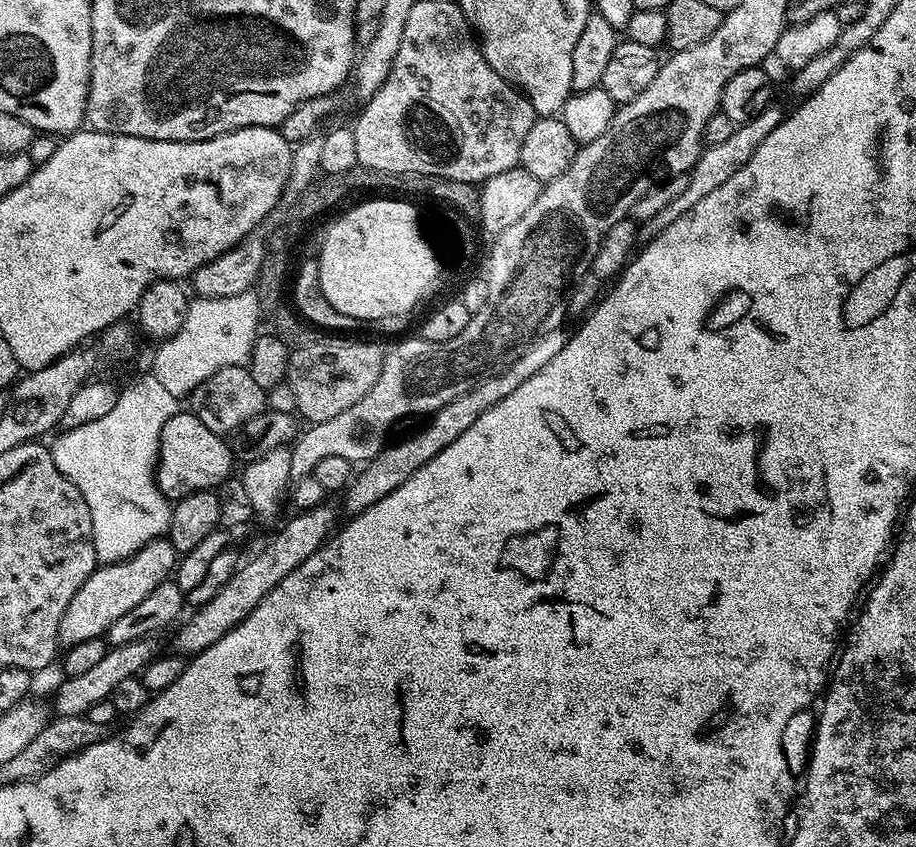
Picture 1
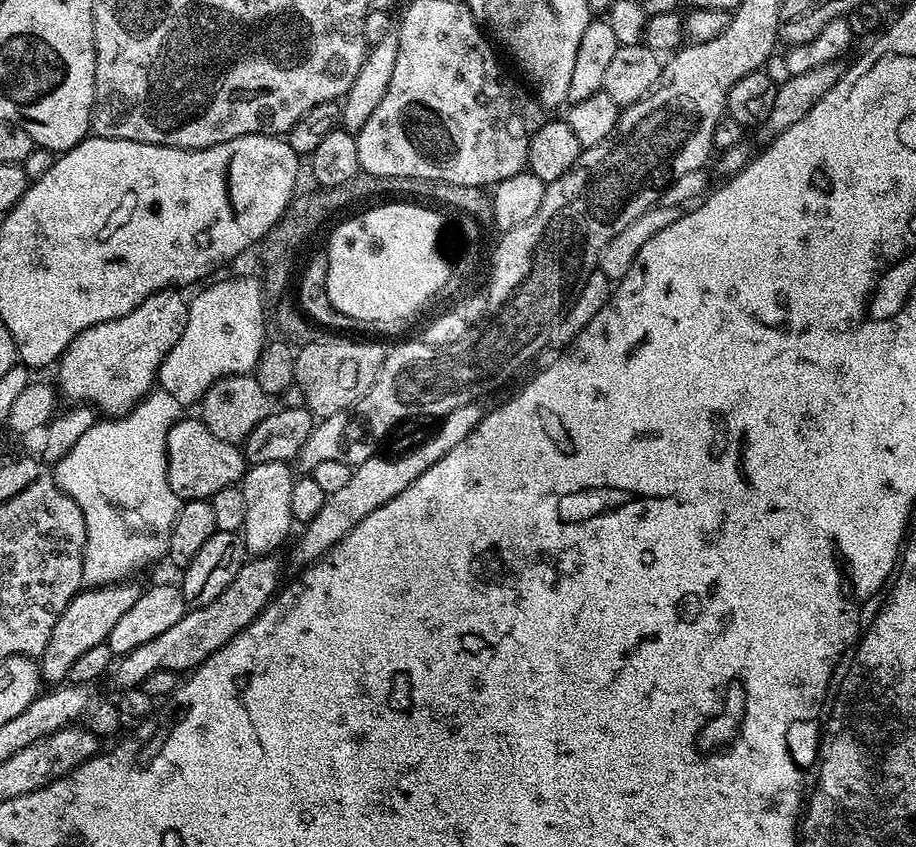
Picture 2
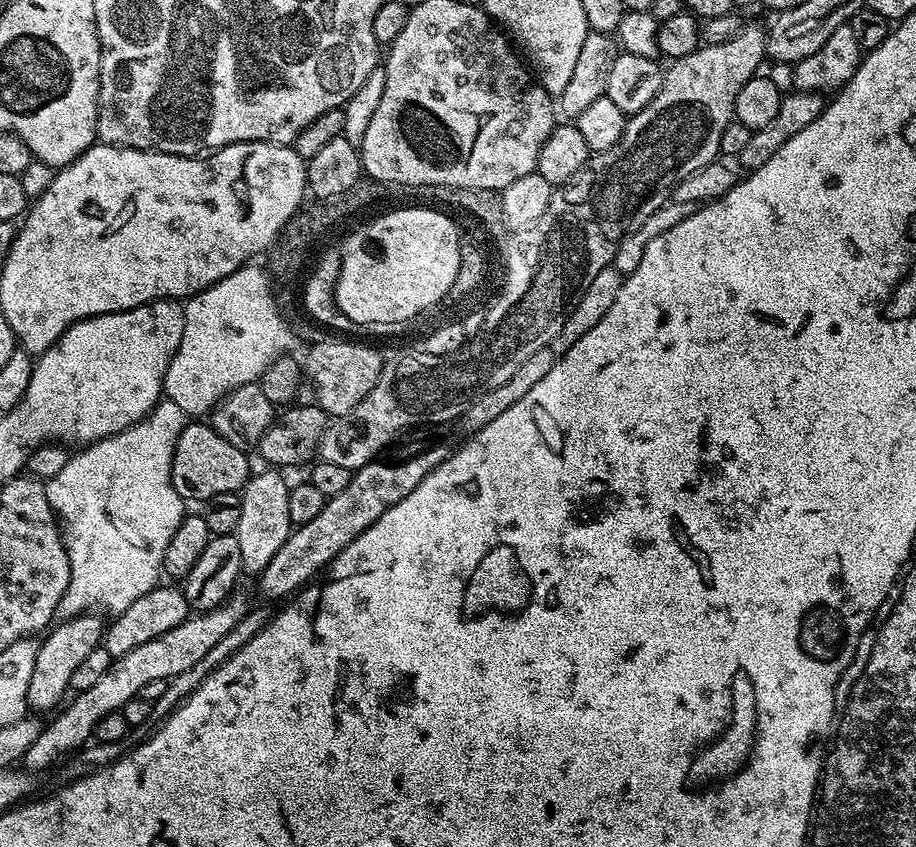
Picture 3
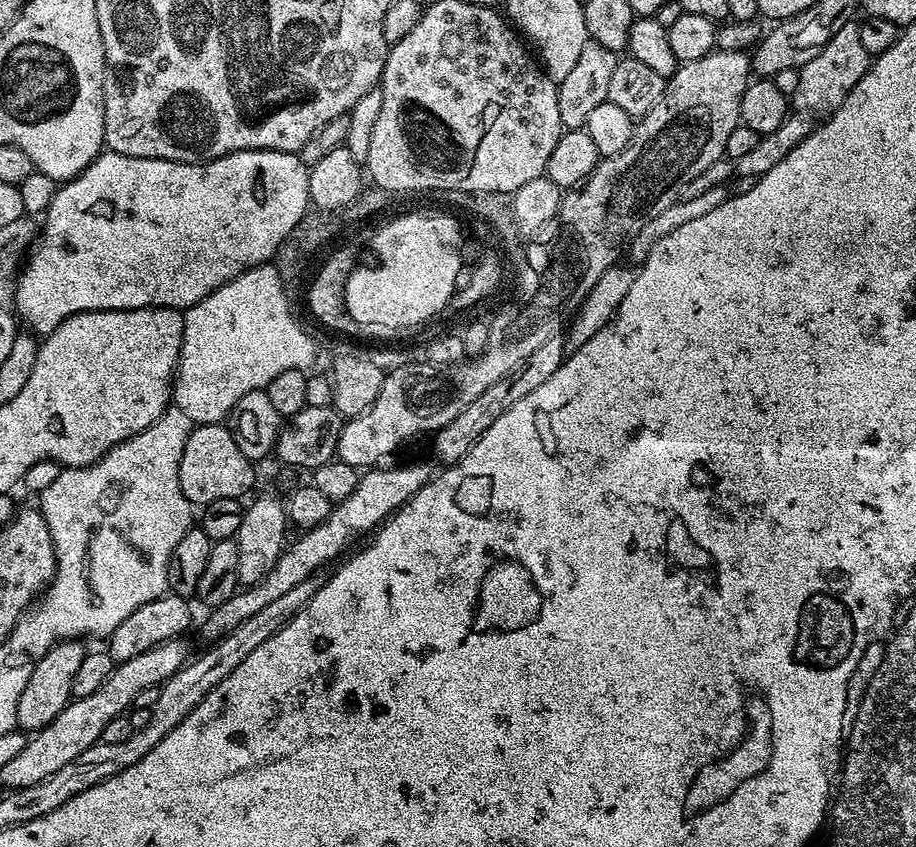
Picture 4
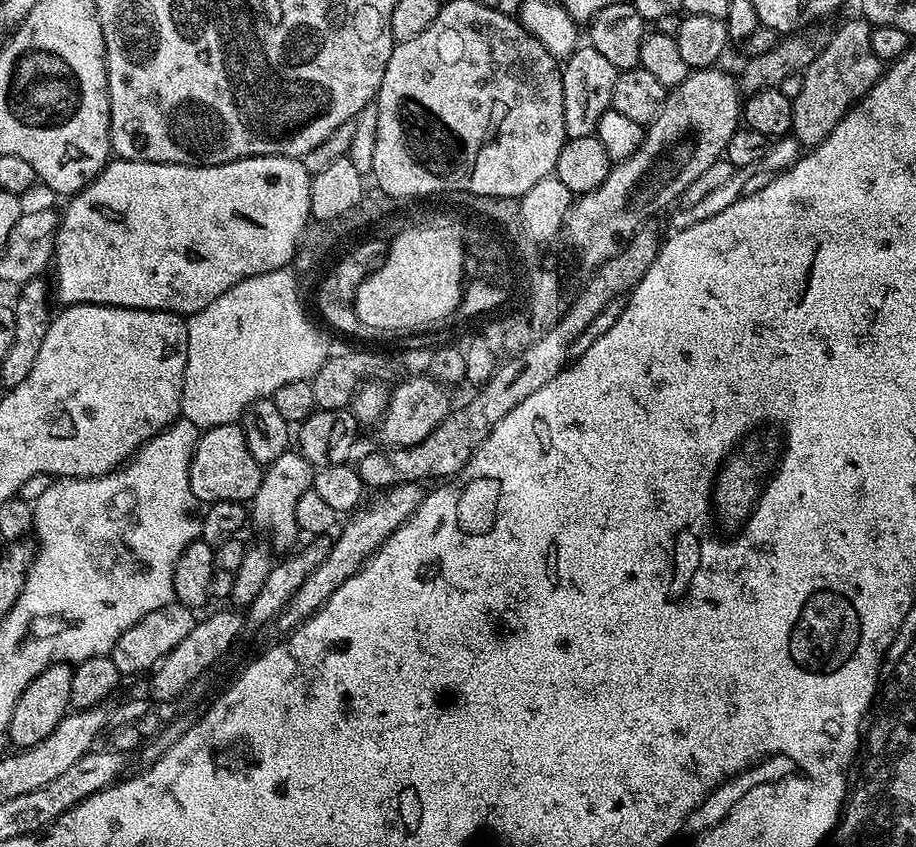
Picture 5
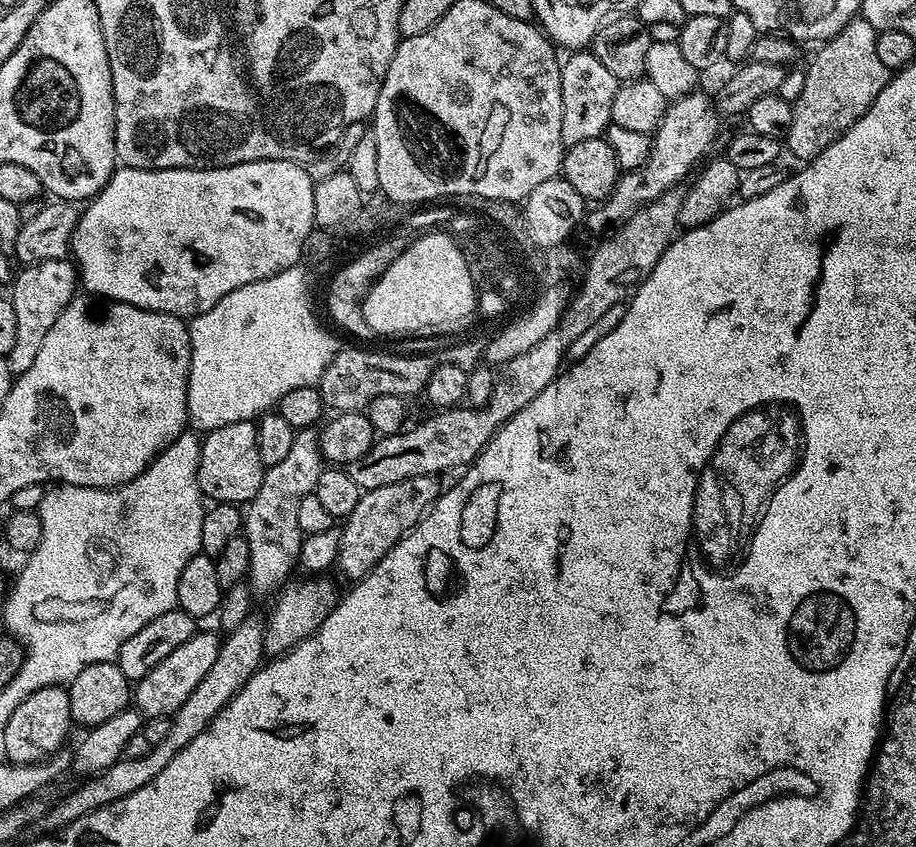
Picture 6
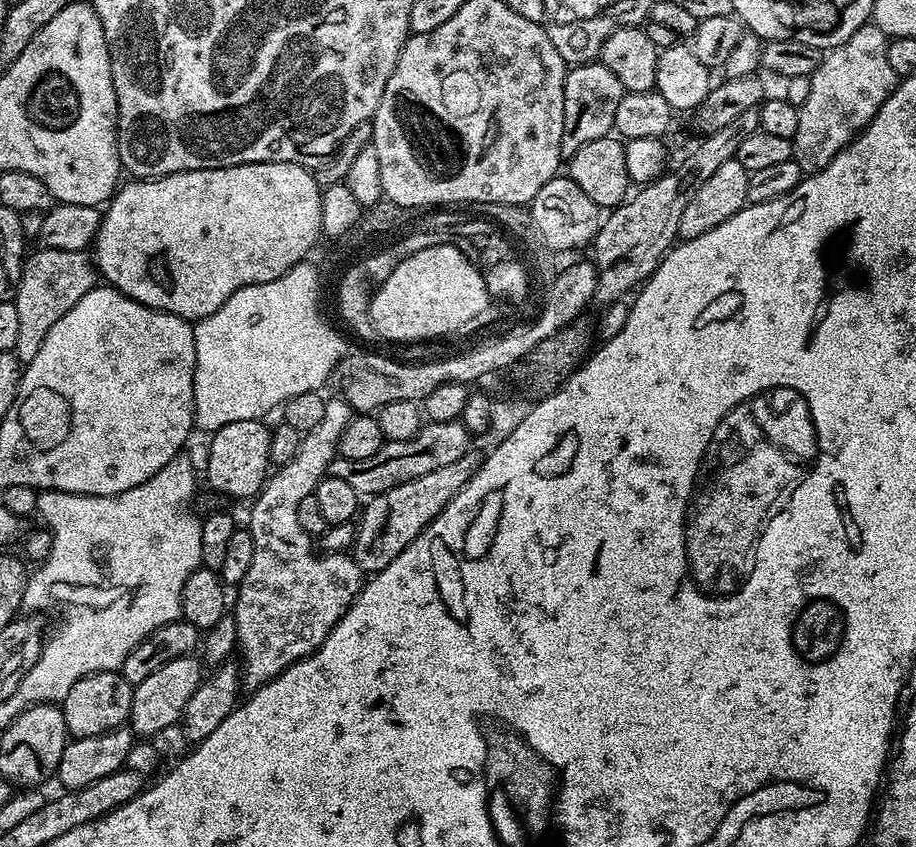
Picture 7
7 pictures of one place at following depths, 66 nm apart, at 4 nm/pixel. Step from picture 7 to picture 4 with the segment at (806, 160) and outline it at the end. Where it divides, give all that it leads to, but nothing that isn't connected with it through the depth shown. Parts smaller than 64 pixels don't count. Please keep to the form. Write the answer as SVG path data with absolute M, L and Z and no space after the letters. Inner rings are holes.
M856 22L842 26L842 30L838 30L838 34L834 34L830 42L826 42L826 46L822 46L822 50L814 54L810 62L806 62L806 66L799 68L798 90L794 90L790 97L797 113L807 114L812 118L827 118L838 110L838 106L842 106L842 102L846 102L850 90L858 86L870 63L858 35L859 29L859 23Z

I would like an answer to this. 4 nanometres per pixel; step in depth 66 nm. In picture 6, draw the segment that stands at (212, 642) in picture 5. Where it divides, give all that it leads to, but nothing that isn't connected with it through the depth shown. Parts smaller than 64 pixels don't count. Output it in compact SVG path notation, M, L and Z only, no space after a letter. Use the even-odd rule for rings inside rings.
M197 630L183 646L178 646L178 650L171 652L163 662L158 662L158 666L154 666L154 670L150 670L146 678L135 681L134 706L140 711L141 716L171 718L186 698L194 693L194 688L198 686L202 678L210 671L210 666L214 666L218 658L221 637L215 631L213 632Z

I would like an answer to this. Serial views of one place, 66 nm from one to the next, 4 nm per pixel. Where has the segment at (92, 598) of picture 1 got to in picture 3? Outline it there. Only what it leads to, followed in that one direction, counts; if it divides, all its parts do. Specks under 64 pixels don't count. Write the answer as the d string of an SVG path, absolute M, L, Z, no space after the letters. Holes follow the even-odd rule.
M85 614L61 619L61 624L57 623L43 637L45 640L39 641L34 658L34 674L30 674L30 686L26 690L26 704L33 713L41 714L51 708L56 710L65 703L64 695L69 695L70 677L74 675L74 670L90 655L90 650L101 647L106 624L99 618L96 614Z

